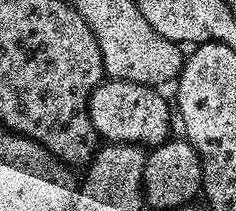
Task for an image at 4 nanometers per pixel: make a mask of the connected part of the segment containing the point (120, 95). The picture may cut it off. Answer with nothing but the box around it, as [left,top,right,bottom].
[89,79,173,147]

